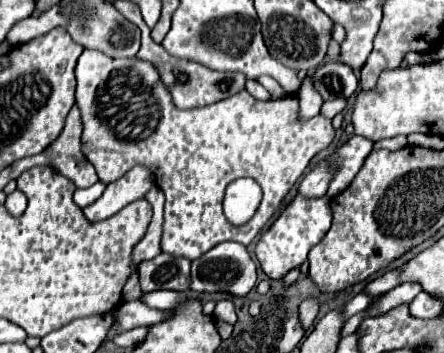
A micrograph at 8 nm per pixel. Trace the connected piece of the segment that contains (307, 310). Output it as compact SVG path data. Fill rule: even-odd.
M311 298L303 301L299 305L299 320L301 325L308 329L314 324L318 314L319 314L319 303Z

